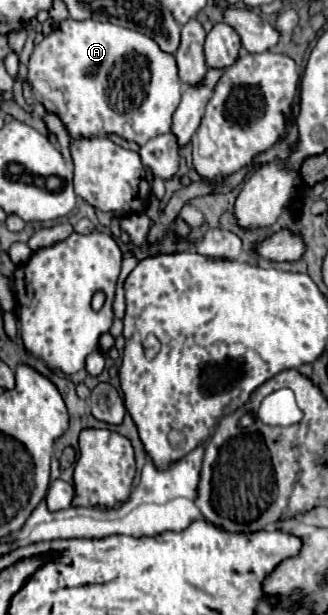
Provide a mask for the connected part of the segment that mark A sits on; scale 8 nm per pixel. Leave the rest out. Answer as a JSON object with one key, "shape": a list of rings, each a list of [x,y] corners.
{"shape":[[[64,19],[40,45],[34,47],[34,53],[28,61],[28,81],[32,83],[34,79],[44,79],[52,89],[62,89],[66,113],[60,119],[72,139],[116,133],[126,141],[134,141],[138,145],[144,145],[148,139],[170,131],[172,113],[180,103],[182,89],[174,55],[164,53],[156,45],[156,41],[140,31],[92,19]]]}

